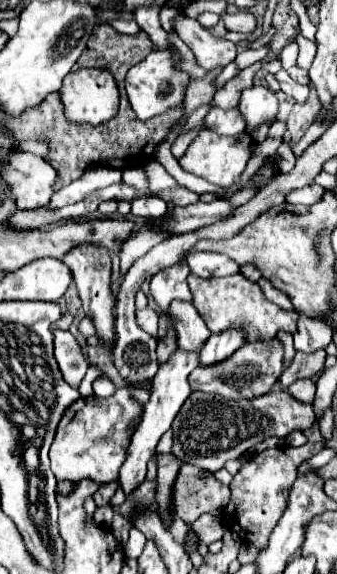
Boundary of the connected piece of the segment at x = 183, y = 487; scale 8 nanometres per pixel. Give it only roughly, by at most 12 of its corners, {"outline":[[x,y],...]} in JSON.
{"outline":[[181,466],[173,504],[187,524],[221,514],[231,488],[211,472]]}

